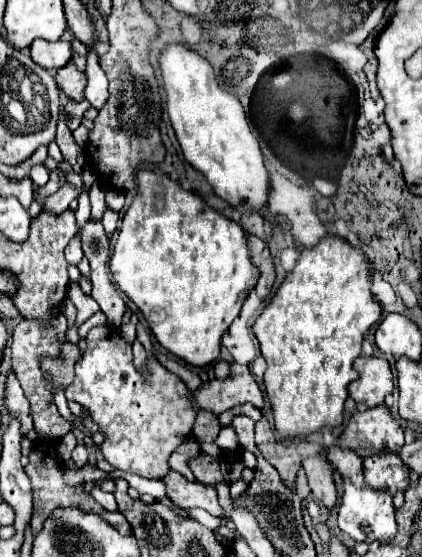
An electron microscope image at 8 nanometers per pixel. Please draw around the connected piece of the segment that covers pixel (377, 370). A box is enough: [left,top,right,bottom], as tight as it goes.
[348,358,394,408]

